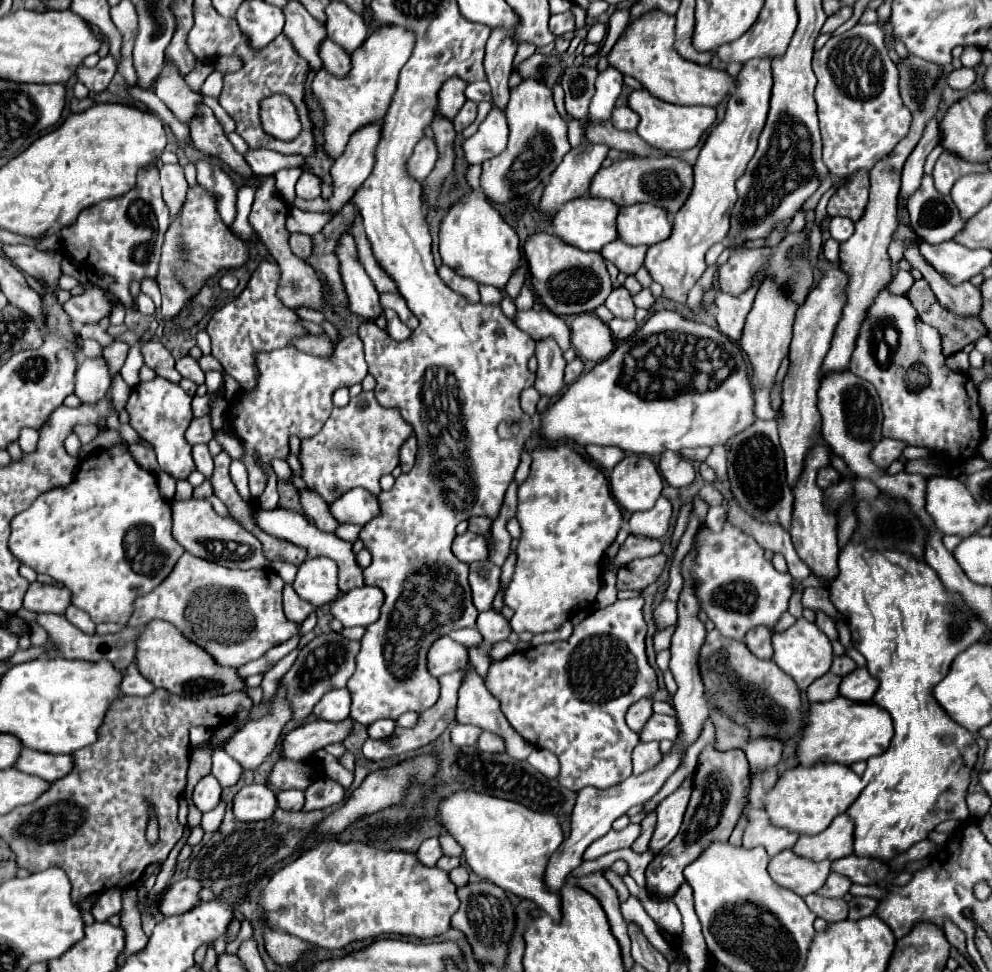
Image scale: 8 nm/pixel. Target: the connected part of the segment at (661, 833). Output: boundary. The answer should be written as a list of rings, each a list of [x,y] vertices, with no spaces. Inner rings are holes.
[[[687,776],[683,784],[657,806],[657,826],[649,844],[653,852],[659,852],[663,846],[667,846],[673,840],[673,836],[679,832],[683,814],[691,796],[691,788],[693,788],[691,780],[693,776]]]

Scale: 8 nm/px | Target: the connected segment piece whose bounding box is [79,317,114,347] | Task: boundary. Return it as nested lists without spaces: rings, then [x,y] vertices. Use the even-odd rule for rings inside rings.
[[[109,317],[103,318],[99,323],[85,324],[79,332],[80,336],[82,339],[94,339],[102,347],[105,347],[114,341],[114,338],[111,337],[107,332],[109,324]]]

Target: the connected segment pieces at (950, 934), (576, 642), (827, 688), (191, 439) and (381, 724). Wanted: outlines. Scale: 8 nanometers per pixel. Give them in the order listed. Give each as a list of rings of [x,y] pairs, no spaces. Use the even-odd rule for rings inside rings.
[[[953,922],[945,924],[945,936],[953,948],[957,948],[963,955],[966,954],[966,938],[961,934],[961,930],[957,930],[957,926]]]
[[[635,596],[635,598],[629,598],[629,600],[617,600],[615,604],[603,608],[603,610],[597,610],[593,612],[591,616],[587,616],[583,622],[579,622],[571,634],[569,640],[563,640],[563,642],[551,642],[551,644],[541,644],[541,646],[533,646],[529,650],[521,650],[521,652],[515,652],[513,656],[507,656],[505,660],[499,660],[499,662],[493,662],[491,668],[489,668],[489,674],[485,678],[485,686],[489,688],[489,692],[501,702],[501,710],[503,714],[507,716],[509,724],[529,742],[533,744],[535,748],[545,748],[545,750],[551,750],[553,754],[557,754],[559,762],[561,762],[561,772],[557,776],[557,782],[565,788],[569,788],[571,792],[579,792],[581,788],[587,788],[587,786],[593,786],[593,788],[609,788],[609,786],[615,786],[619,784],[621,780],[629,778],[631,776],[631,750],[637,746],[639,742],[639,736],[635,732],[631,732],[625,724],[625,714],[629,710],[631,704],[635,704],[637,700],[643,700],[643,698],[651,698],[655,692],[657,692],[657,676],[655,676],[655,670],[649,666],[647,662],[647,656],[645,656],[645,634],[647,634],[647,624],[643,620],[643,606],[645,606],[645,598],[643,596]],[[615,654],[619,658],[619,654],[623,654],[623,660],[625,660],[625,666],[619,670],[619,676],[613,678],[613,668],[615,668]]]
[[[827,672],[825,676],[817,678],[807,688],[807,700],[811,704],[815,704],[815,702],[827,702],[827,700],[837,698],[839,696],[839,682],[841,682],[841,676],[833,674],[833,672]]]
[[[201,416],[201,418],[193,418],[191,426],[187,428],[185,434],[189,444],[207,444],[213,438],[213,428],[211,428],[211,416]]]
[[[377,720],[373,722],[367,732],[369,732],[369,738],[375,738],[375,740],[381,740],[381,738],[389,738],[395,730],[395,722],[393,720]]]

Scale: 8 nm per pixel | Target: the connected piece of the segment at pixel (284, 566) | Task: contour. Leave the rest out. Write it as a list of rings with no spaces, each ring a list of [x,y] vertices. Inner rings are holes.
[[[271,562],[271,568],[287,582],[291,584],[295,580],[295,574],[297,574],[297,566],[295,564],[287,564],[287,562]]]

